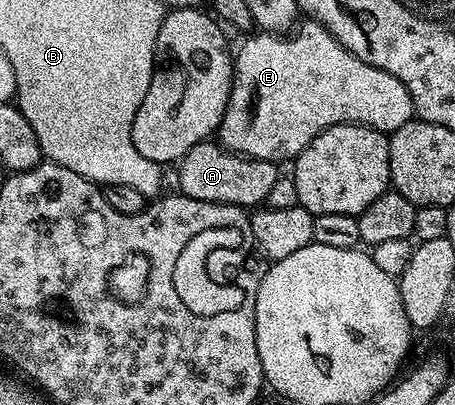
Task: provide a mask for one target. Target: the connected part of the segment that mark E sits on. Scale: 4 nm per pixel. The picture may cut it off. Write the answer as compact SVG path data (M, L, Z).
M305 22L286 36L279 32L252 33L244 37L247 39L243 47L234 55L235 78L231 81L231 95L217 138L227 149L242 154L244 158L260 158L279 164L282 158L298 158L300 152L330 126L358 124L372 126L374 130L394 132L412 121L415 105L405 84L397 76L346 50L319 22Z

